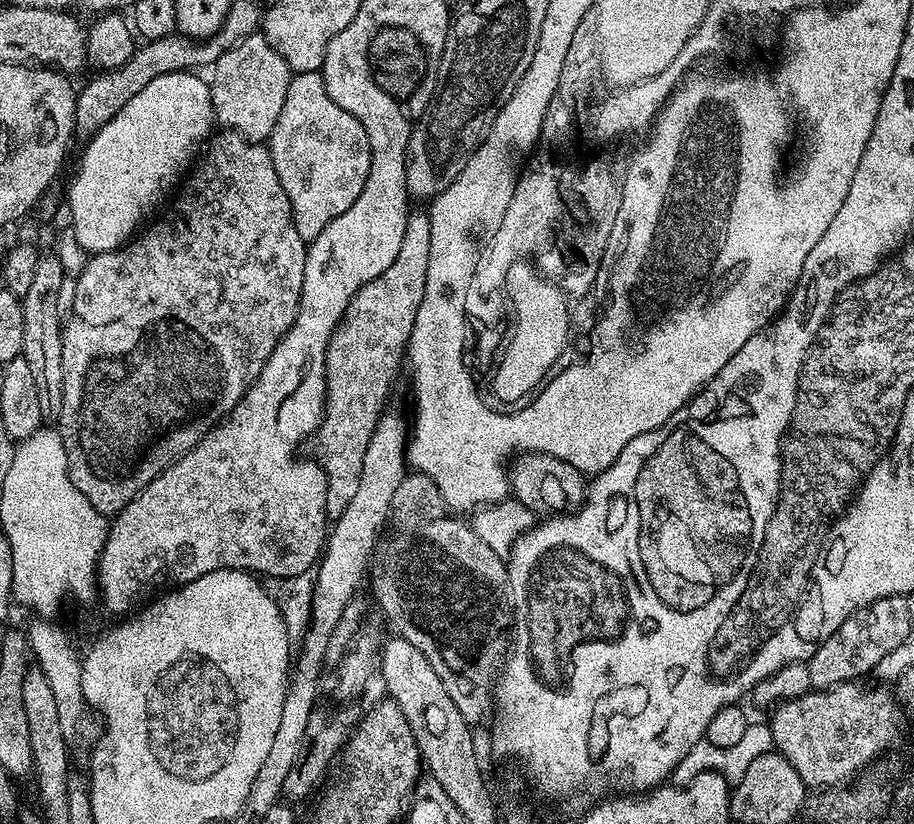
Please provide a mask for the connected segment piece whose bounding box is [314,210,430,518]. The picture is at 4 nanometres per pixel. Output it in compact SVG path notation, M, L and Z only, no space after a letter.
M409 211L406 222L406 234L402 238L402 247L394 262L378 278L366 282L358 294L348 304L344 316L332 331L332 338L324 355L324 378L326 395L324 398L324 419L314 433L318 463L328 476L328 515L335 518L350 506L350 498L358 494L358 478L362 478L362 460L366 458L366 448L370 446L370 438L378 426L380 417L386 411L384 403L392 392L392 383L396 380L396 371L406 356L408 339L414 326L414 318L418 314L418 306L422 306L422 298L426 294L426 269L430 267L430 218L428 212Z

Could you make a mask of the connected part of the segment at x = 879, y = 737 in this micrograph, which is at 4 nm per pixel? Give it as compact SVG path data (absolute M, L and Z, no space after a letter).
M849 682L833 688L803 692L793 700L785 700L771 709L770 727L775 751L787 758L798 770L802 782L812 790L827 790L844 786L869 767L870 762L883 757L896 740L896 712L898 705L893 693L884 688L863 688L863 683Z

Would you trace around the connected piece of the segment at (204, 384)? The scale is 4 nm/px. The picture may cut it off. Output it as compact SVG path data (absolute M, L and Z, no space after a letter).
M231 130L218 132L207 141L198 163L183 181L185 184L179 185L180 193L169 206L168 213L153 228L145 227L121 248L112 252L95 253L89 259L92 261L76 276L74 306L63 325L64 389L62 406L58 413L58 431L64 443L68 473L74 486L78 486L82 494L86 494L90 506L94 506L108 518L121 512L148 483L158 478L158 474L165 468L169 468L173 460L185 456L230 410L234 410L234 406L246 394L258 374L262 374L262 366L266 366L280 339L288 333L290 326L294 326L294 318L300 309L302 278L306 274L308 250L306 241L300 237L294 224L290 198L286 198L282 182L278 182L278 170L274 170L274 162L263 143L248 140Z

